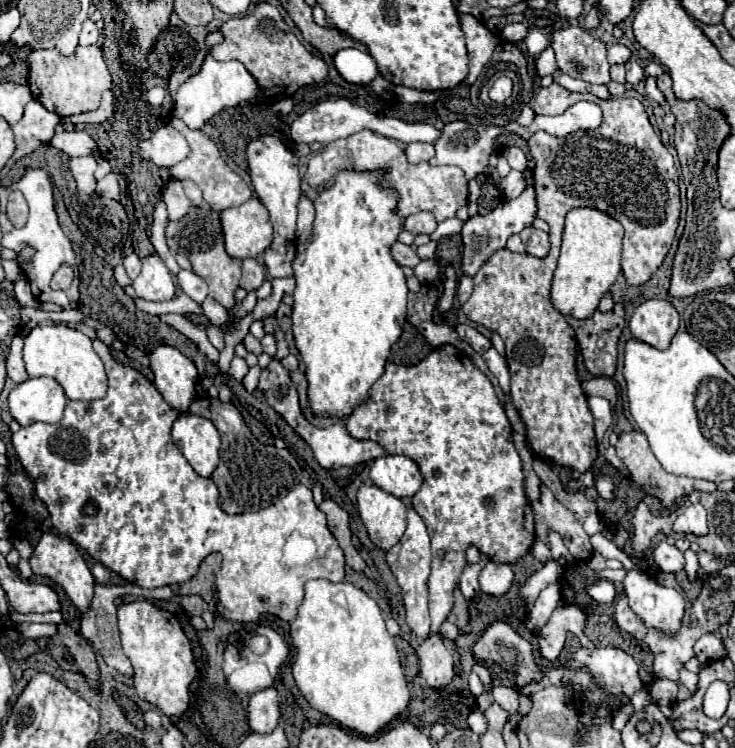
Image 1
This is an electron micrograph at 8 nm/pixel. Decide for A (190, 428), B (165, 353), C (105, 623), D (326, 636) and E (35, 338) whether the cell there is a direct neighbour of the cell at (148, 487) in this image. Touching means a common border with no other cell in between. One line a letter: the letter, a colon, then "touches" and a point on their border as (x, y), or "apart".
A: touches (182, 453)
B: touches (163, 398)
C: touches (138, 585)
D: touches (304, 592)
E: touches (105, 373)

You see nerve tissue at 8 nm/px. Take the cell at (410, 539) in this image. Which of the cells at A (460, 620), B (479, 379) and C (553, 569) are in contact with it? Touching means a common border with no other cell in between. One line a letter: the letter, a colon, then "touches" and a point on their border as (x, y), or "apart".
A: apart
B: touches (430, 567)
C: apart

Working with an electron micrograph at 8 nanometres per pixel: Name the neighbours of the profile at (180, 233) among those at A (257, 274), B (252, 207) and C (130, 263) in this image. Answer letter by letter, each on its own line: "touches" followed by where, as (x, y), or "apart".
A: touches (240, 273)
B: touches (223, 241)
C: apart

